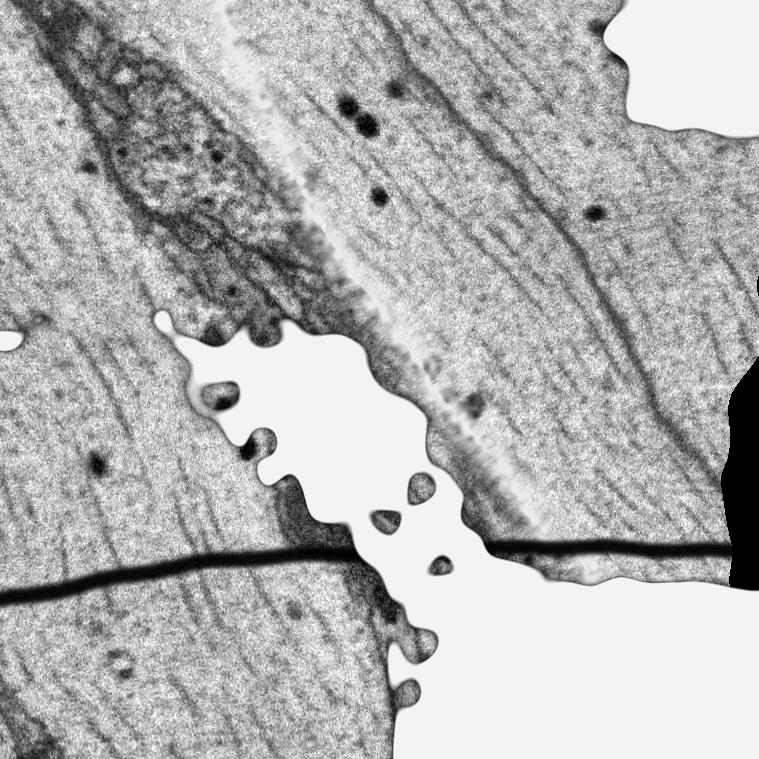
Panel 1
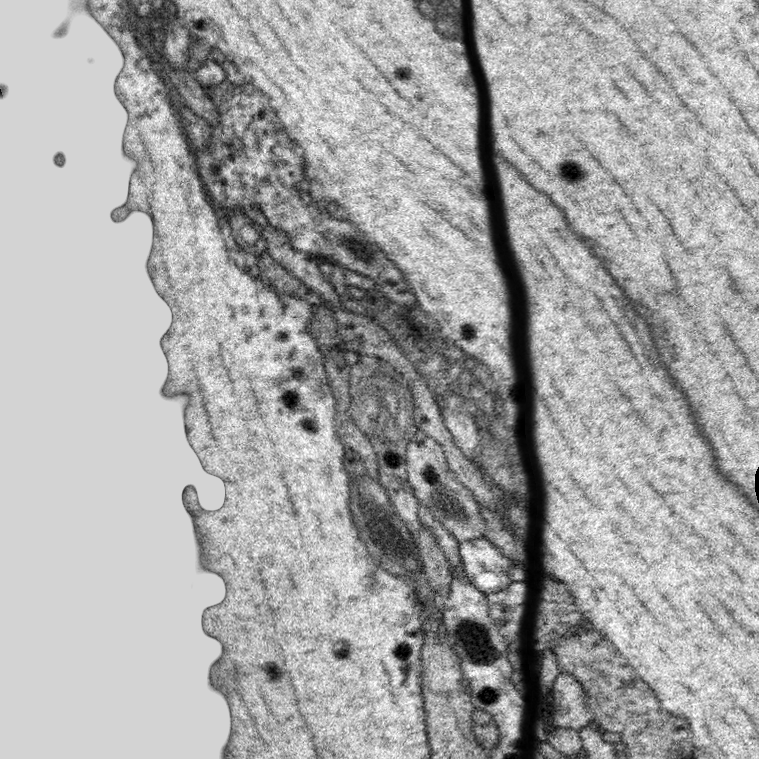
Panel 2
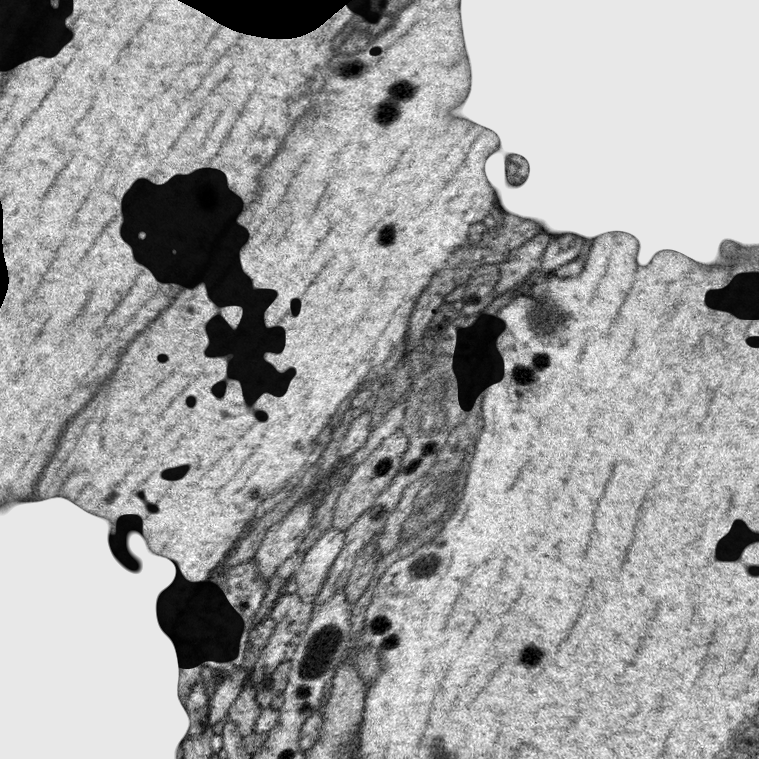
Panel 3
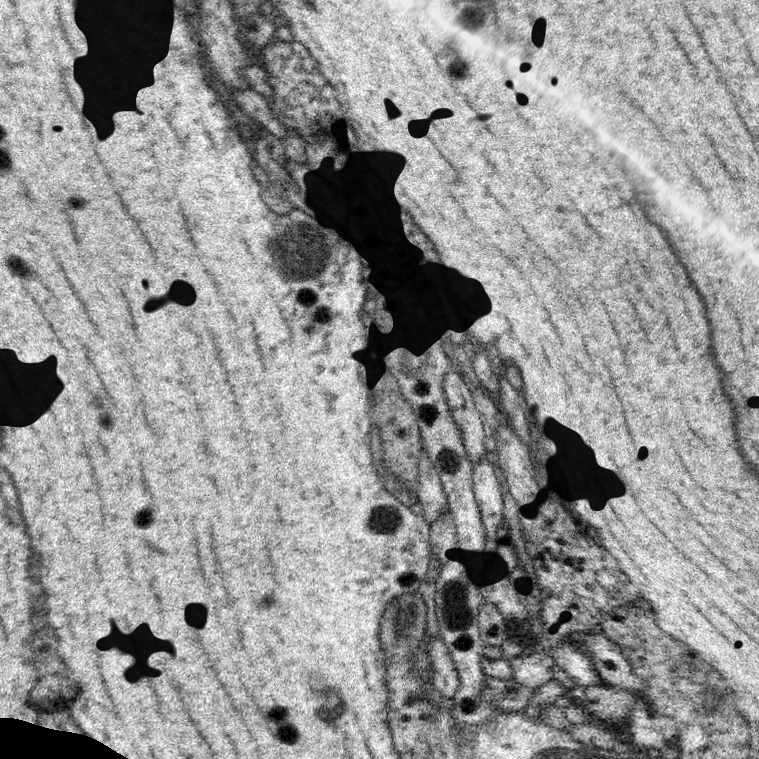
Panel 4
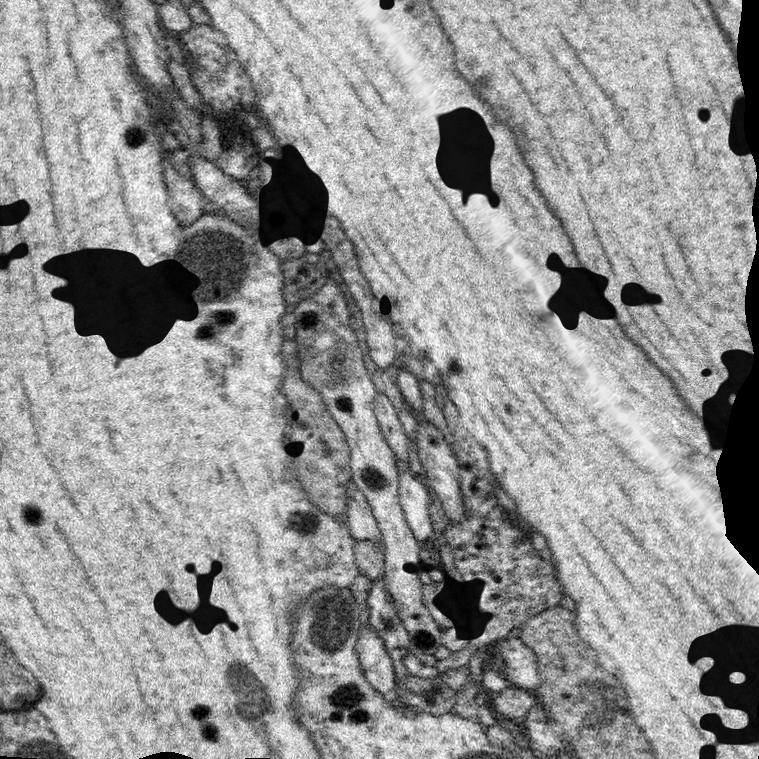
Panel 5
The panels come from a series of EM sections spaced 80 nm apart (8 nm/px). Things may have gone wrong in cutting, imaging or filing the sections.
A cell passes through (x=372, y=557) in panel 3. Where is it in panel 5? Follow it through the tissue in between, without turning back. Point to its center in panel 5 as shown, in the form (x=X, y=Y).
(x=371, y=558)

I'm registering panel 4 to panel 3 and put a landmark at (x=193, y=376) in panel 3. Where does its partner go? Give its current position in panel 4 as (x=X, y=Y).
(x=635, y=328)

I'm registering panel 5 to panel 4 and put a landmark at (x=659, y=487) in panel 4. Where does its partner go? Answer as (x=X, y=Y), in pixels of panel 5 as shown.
(x=612, y=469)

